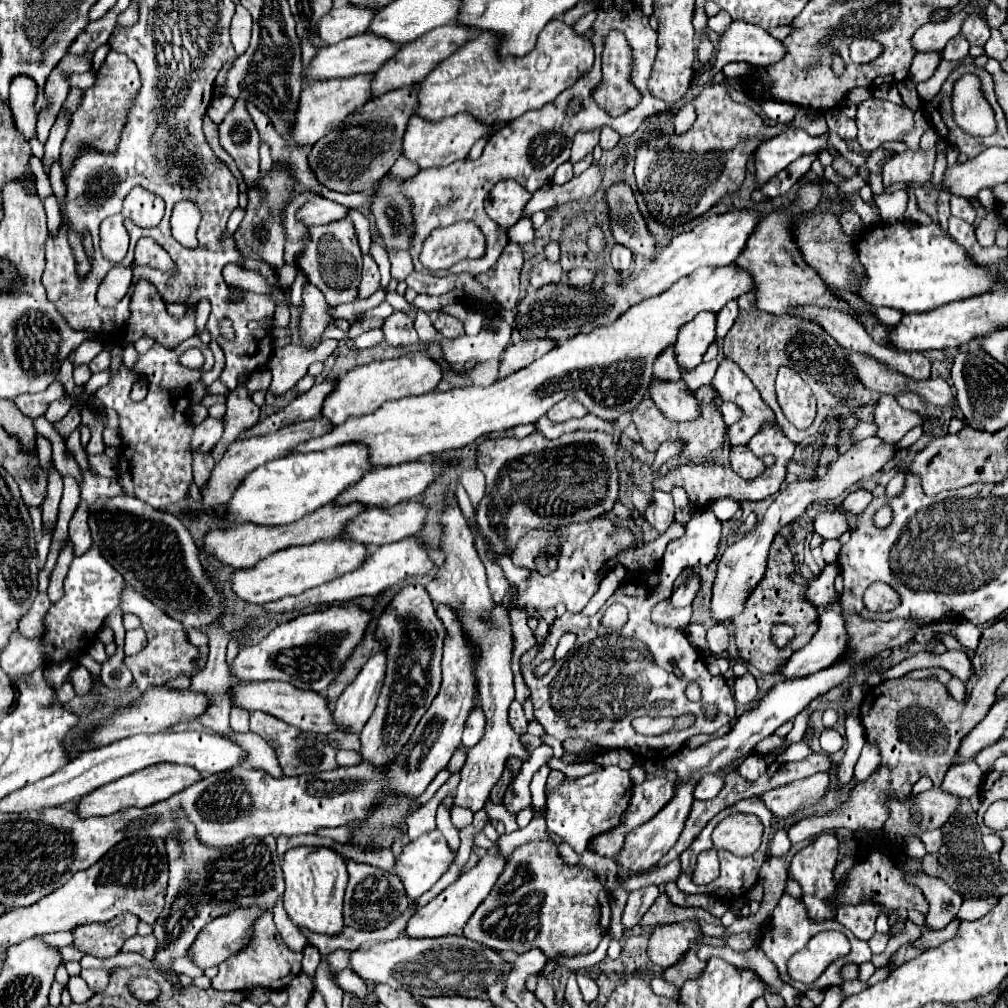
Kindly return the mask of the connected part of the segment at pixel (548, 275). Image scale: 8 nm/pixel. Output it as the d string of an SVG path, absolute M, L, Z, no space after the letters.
M542 260L530 268L530 286L532 288L540 288L550 282L556 284L556 282L560 282L560 278L562 278L562 268L560 268L560 264L554 264L554 262Z

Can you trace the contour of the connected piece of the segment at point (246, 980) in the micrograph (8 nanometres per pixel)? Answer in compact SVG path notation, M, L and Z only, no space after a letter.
M264 914L256 926L254 926L254 940L238 954L230 956L228 960L224 960L218 968L218 976L212 978L212 988L214 990L252 990L256 986L266 988L266 990L284 990L290 980L294 978L292 974L292 966L288 962L286 952L282 950L284 944L280 940L280 934L272 922L272 914Z

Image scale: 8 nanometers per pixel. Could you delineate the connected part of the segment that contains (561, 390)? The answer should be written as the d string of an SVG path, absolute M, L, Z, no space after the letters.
M734 264L722 266L722 268L698 268L690 276L678 280L674 286L670 286L666 292L648 298L636 306L632 306L622 318L618 318L610 326L602 326L592 330L590 334L578 334L570 340L562 340L556 344L548 354L532 362L530 366L510 374L504 380L494 382L488 388L480 386L464 386L464 388L454 388L450 392L428 392L422 396L408 396L400 400L392 400L382 404L372 414L366 416L350 416L340 426L334 426L330 434L320 436L318 440L308 440L306 444L298 444L294 452L320 452L326 448L342 446L348 442L358 442L368 446L370 452L370 464L376 466L396 466L402 462L414 462L428 458L430 454L440 454L444 450L456 450L466 444L472 444L476 438L482 434L494 432L494 430L510 430L518 424L532 424L540 416L544 416L556 402L560 402L564 396L574 396L582 388L582 404L586 410L606 422L616 422L620 414L632 412L646 396L648 388L652 384L652 366L654 360L676 342L678 328L690 320L696 318L700 312L712 312L718 314L726 302L736 300L738 296L746 294L750 290L750 274L736 268Z

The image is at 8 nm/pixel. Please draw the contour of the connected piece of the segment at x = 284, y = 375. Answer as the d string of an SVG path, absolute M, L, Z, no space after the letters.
M326 340L314 350L306 350L300 346L286 346L286 348L274 348L270 354L268 366L272 368L272 384L270 390L274 394L284 394L290 390L302 376L306 376L308 366L312 362L324 362L338 346L338 340Z

